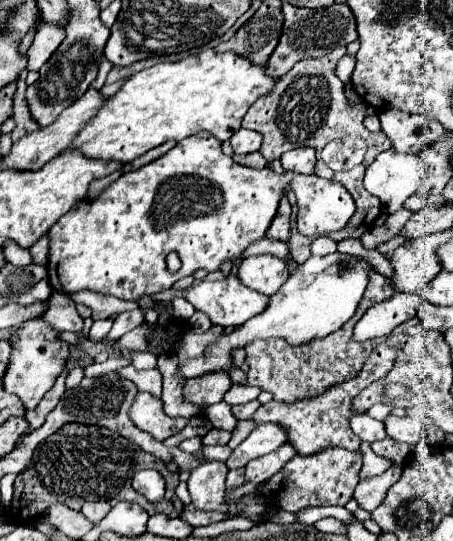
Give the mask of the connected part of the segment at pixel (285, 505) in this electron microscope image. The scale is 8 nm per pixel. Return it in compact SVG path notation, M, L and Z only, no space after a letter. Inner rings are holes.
M323 449L309 457L293 457L273 479L269 479L269 487L273 487L275 495L267 495L267 483L261 483L253 497L257 497L263 503L271 503L279 509L285 509L289 513L297 513L305 507L317 507L317 505L345 505L353 489L359 483L359 471L363 465L363 455L357 451L347 449Z

